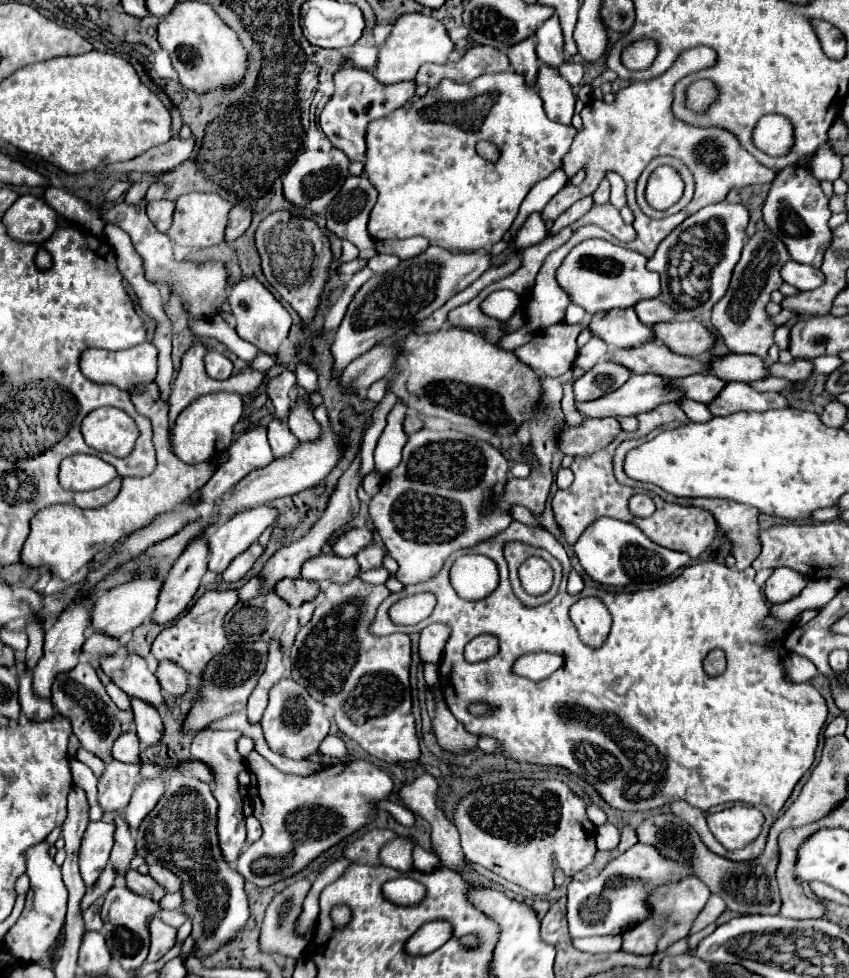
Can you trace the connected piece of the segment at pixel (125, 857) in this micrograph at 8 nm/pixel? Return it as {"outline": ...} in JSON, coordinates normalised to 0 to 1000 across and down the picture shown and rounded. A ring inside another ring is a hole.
{"outline":[[[137,834],[134,845],[137,845],[137,851],[134,851],[134,867],[132,867],[130,881],[137,885],[139,896],[146,896],[158,875],[158,857],[155,857],[153,845],[148,845],[146,834]]]}

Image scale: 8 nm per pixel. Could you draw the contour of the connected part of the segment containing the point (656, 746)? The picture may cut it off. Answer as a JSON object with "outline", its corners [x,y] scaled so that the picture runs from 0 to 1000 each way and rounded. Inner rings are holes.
{"outline":[[[603,532],[603,536],[594,542],[594,544],[587,544],[584,548],[575,550],[575,552],[568,552],[563,554],[561,558],[554,558],[554,560],[547,560],[547,562],[539,562],[535,566],[530,566],[521,579],[521,583],[502,593],[502,595],[495,595],[495,597],[485,597],[476,599],[476,603],[466,606],[461,606],[445,622],[443,626],[443,632],[436,636],[436,648],[438,650],[457,650],[457,648],[464,648],[464,646],[476,646],[476,648],[485,648],[485,646],[495,646],[497,642],[502,642],[504,638],[511,638],[511,636],[518,636],[518,638],[525,638],[530,642],[530,652],[528,652],[528,658],[525,658],[525,667],[516,679],[516,687],[518,687],[518,703],[521,703],[521,710],[523,710],[523,718],[528,720],[530,728],[547,740],[547,744],[568,755],[568,753],[575,753],[575,755],[582,755],[587,759],[587,767],[591,769],[594,775],[603,777],[603,779],[622,779],[622,781],[634,781],[634,783],[662,783],[667,787],[671,787],[674,791],[683,793],[686,798],[690,798],[709,816],[711,820],[723,826],[723,828],[735,828],[735,830],[766,830],[766,828],[773,828],[773,826],[780,826],[782,822],[787,820],[794,820],[794,818],[808,818],[810,822],[820,824],[820,826],[836,826],[836,824],[843,824],[843,822],[853,822],[853,820],[876,820],[876,822],[900,822],[907,826],[909,834],[914,834],[919,828],[921,828],[921,822],[931,816],[935,804],[940,802],[940,798],[952,789],[952,785],[956,783],[959,779],[959,769],[961,769],[961,763],[963,763],[963,753],[966,753],[966,746],[973,738],[973,732],[975,732],[975,722],[973,722],[973,716],[968,714],[968,710],[954,699],[931,699],[923,695],[923,689],[921,689],[921,675],[916,671],[916,665],[914,665],[914,656],[916,652],[900,642],[900,634],[905,632],[907,628],[907,622],[902,620],[902,611],[895,603],[895,599],[888,595],[888,589],[890,589],[890,583],[883,579],[874,585],[865,583],[865,581],[855,581],[853,577],[846,577],[846,575],[820,575],[815,579],[808,579],[803,583],[803,587],[794,593],[788,593],[768,601],[768,603],[749,603],[749,605],[716,605],[716,603],[709,603],[709,601],[693,601],[693,603],[686,603],[686,607],[681,609],[671,609],[667,605],[667,587],[671,583],[671,573],[669,573],[669,566],[664,562],[664,558],[638,538],[620,538],[610,532]],[[598,552],[612,552],[612,554],[620,554],[631,560],[641,560],[645,562],[648,566],[653,566],[653,571],[657,571],[662,577],[664,577],[664,591],[662,591],[662,597],[660,597],[660,603],[657,607],[634,620],[634,622],[622,622],[617,620],[603,605],[601,601],[601,595],[598,595],[598,577],[591,569],[591,558],[594,554]],[[544,566],[570,566],[575,571],[580,571],[584,577],[587,577],[587,583],[591,585],[591,599],[587,599],[587,603],[582,607],[577,607],[572,613],[565,613],[565,616],[551,616],[551,613],[544,613],[530,599],[530,593],[528,593],[528,583],[532,579],[532,575],[544,569]],[[499,603],[506,603],[516,609],[516,618],[509,626],[506,632],[497,634],[495,638],[488,638],[488,640],[469,640],[464,638],[459,632],[457,632],[457,622],[462,618],[466,617],[475,610],[481,608],[490,607],[490,605],[499,605]],[[683,609],[704,609],[714,622],[718,624],[721,628],[721,644],[714,652],[714,656],[707,661],[707,663],[695,663],[693,658],[688,658],[681,650],[681,644],[676,640],[676,636],[671,634],[669,630],[669,624],[671,620],[683,611]],[[568,646],[584,646],[584,650],[589,652],[589,669],[584,669],[582,673],[577,675],[570,675],[570,677],[549,677],[547,675],[547,661],[561,652],[563,648]],[[839,663],[850,663],[853,667],[857,667],[857,683],[853,689],[843,691],[843,693],[834,693],[827,685],[827,675],[832,673],[832,669],[839,665]],[[629,665],[648,665],[653,669],[662,669],[664,671],[664,681],[660,685],[655,685],[648,693],[638,695],[638,697],[624,697],[620,693],[610,693],[603,689],[603,679],[610,671],[615,669],[622,669],[622,667],[629,667]],[[554,718],[575,718],[584,724],[584,728],[580,732],[570,732],[570,734],[561,734],[561,732],[554,732],[551,730],[551,720]]]}

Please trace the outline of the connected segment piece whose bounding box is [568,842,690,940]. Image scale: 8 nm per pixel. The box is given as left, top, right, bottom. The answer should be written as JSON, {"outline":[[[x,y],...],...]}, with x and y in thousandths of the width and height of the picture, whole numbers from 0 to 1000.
{"outline":[[[747,863],[728,877],[718,879],[714,888],[693,902],[674,900],[669,908],[669,949],[671,959],[690,959],[690,957],[716,957],[733,955],[747,947],[751,947],[761,935],[761,914],[777,904],[787,904],[792,900],[801,900],[813,896],[813,888],[808,883],[796,883],[777,875],[777,871],[763,863]]]}

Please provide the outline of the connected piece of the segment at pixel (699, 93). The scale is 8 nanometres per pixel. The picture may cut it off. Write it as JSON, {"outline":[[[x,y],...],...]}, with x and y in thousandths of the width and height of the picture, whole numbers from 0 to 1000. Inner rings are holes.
{"outline":[[[820,82],[808,90],[808,110],[815,115],[832,115],[841,102],[846,102],[846,90],[839,82]]]}

